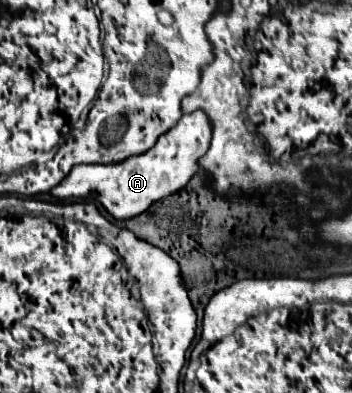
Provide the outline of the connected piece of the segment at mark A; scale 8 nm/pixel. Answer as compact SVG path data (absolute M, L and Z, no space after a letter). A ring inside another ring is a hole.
M193 111L189 115L183 115L181 121L159 137L153 149L149 149L143 155L129 157L123 163L115 165L77 165L71 169L67 179L59 183L59 187L51 189L51 195L57 199L89 199L99 201L109 215L115 219L131 219L135 215L141 215L151 207L151 203L173 195L175 191L181 191L187 181L197 173L197 159L199 155L205 155L209 149L211 139L211 125L203 111Z

